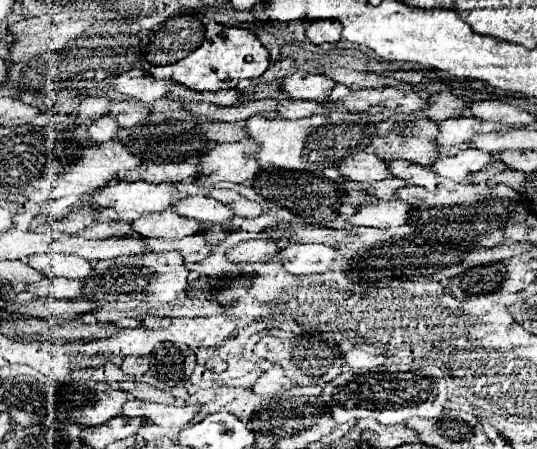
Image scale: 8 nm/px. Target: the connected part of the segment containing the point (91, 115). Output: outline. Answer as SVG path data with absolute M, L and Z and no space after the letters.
M101 96L101 98L85 98L79 106L79 114L75 114L74 123L76 125L90 126L99 116L105 116L109 106L113 104L111 98Z

